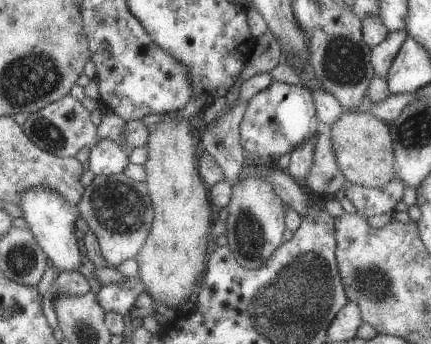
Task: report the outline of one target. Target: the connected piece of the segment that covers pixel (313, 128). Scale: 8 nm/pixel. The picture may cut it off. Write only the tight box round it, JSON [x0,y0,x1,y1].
[240,81,320,161]

